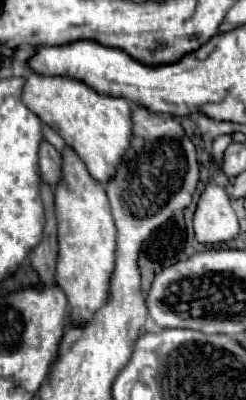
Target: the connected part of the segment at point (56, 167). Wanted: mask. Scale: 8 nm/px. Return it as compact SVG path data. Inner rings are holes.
M46 139L40 143L38 149L38 163L40 163L40 175L46 183L50 183L52 187L60 181L60 153L54 149L54 145L50 145Z

